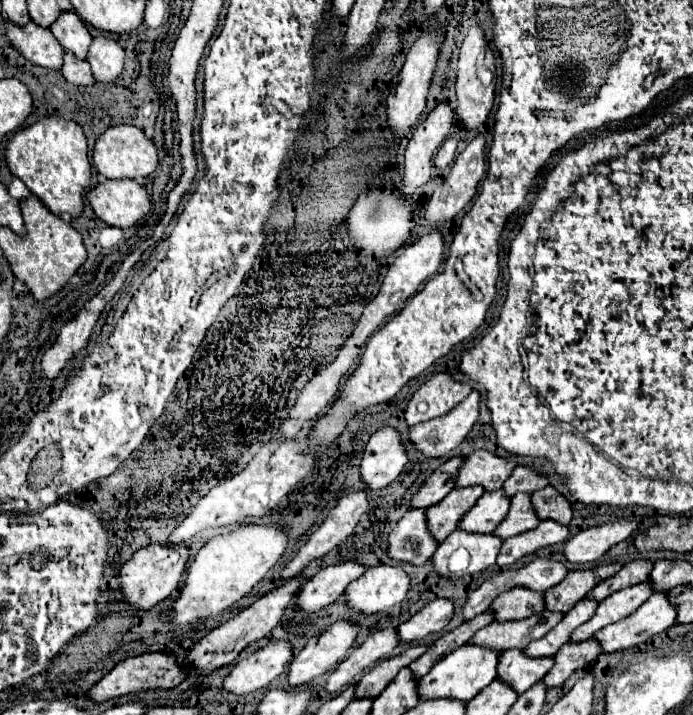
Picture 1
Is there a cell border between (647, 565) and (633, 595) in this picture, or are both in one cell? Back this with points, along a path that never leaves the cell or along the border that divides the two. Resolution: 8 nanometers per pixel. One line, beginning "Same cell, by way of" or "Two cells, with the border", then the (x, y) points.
Two cells, with the border (599, 601), (607, 599), (614, 592), (619, 592), (628, 586), (649, 581)

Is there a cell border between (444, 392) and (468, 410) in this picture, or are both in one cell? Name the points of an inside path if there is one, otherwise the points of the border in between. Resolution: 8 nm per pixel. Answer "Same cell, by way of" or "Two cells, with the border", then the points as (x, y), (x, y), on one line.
Two cells, with the border (409, 427), (415, 427), (416, 424), (436, 419), (438, 416), (451, 412), (452, 408), (460, 405), (460, 402), (465, 400), (472, 393), (473, 389)

